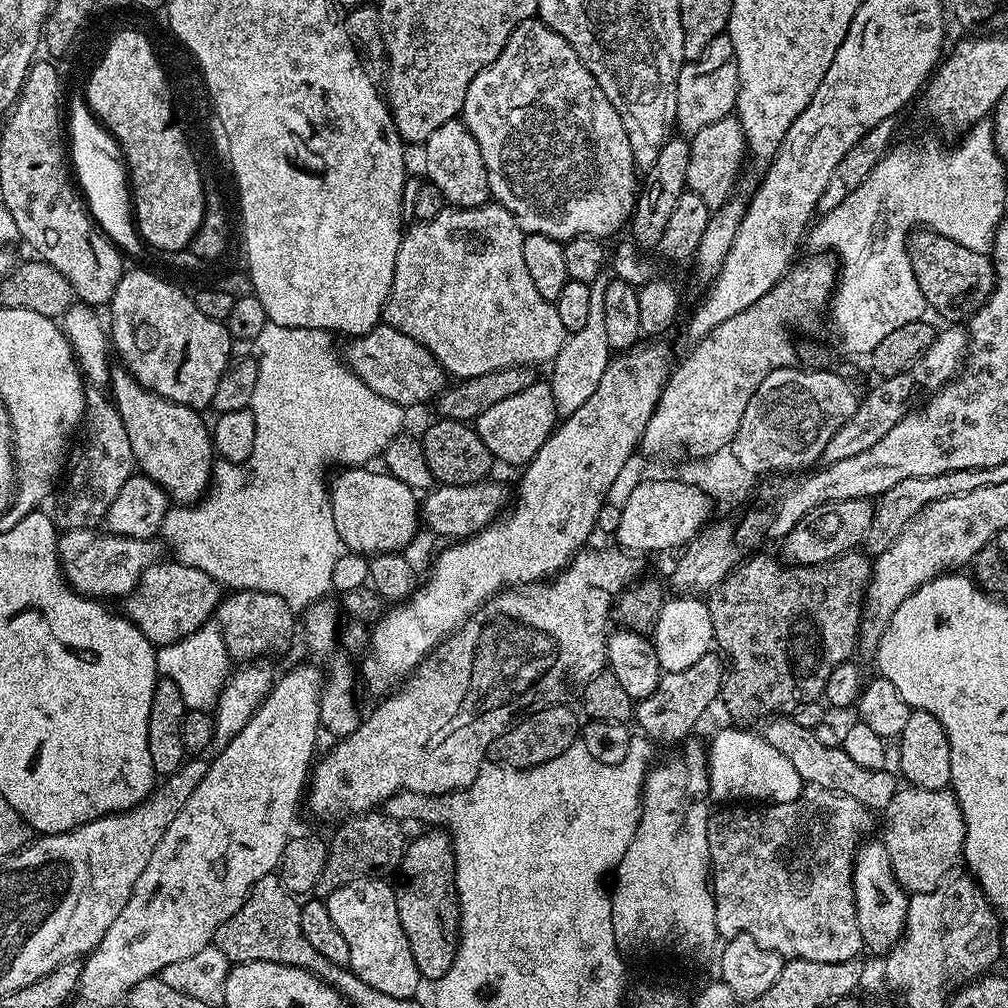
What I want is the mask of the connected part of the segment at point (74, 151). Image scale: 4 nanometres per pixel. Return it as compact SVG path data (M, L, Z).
M75 99L71 101L70 110L72 117L66 120L66 128L70 133L70 164L88 210L101 230L112 237L121 249L132 248L138 244L140 235L134 234L134 227L128 221L128 202L120 172L120 152L110 136L110 126L98 112L84 110L84 106Z

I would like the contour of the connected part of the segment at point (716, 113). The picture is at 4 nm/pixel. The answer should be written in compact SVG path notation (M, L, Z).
M721 34L706 46L697 60L680 65L676 83L676 126L681 137L691 138L698 130L733 115L738 98L738 62L734 46L726 34Z

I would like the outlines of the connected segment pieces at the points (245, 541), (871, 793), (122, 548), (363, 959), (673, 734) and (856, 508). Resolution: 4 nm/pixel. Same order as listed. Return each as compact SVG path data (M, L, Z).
M268 323L262 326L262 334L254 341L254 359L258 366L258 380L254 382L254 398L251 402L254 414L254 450L250 450L250 458L246 462L230 462L220 460L213 467L210 487L206 495L199 502L187 506L169 507L166 518L162 518L162 526L159 535L163 543L172 547L172 552L179 563L190 566L194 570L202 570L202 574L208 574L220 585L228 590L241 592L265 592L266 594L278 594L286 606L294 610L306 610L311 604L320 604L327 592L333 591L332 579L334 578L334 562L338 562L342 551L342 545L338 538L338 530L334 526L334 510L329 485L324 484L323 468L327 464L340 464L339 466L364 466L379 457L390 446L390 442L396 436L405 431L405 409L399 404L390 402L390 398L382 398L382 394L374 394L362 378L358 378L348 367L343 359L336 357L332 349L333 333L323 332L321 328L283 328L277 324Z
M791 715L773 716L763 721L762 735L774 750L778 750L798 770L798 774L804 779L805 785L814 788L834 790L843 796L854 798L854 802L862 802L870 810L882 810L894 798L898 790L897 777L885 770L866 770L858 766L858 762L850 759L840 746L822 746L818 742L815 731L811 728L798 726Z
M69 528L59 533L56 553L60 559L60 570L68 586L80 596L126 598L136 589L142 574L161 559L159 539L143 540L129 536L115 536L107 530L96 528Z
M384 878L350 882L327 896L326 903L334 926L338 926L342 938L346 938L346 946L350 946L347 967L352 969L352 973L362 978L366 986L374 986L374 990L390 994L390 998L410 1000L417 995L422 977L398 918L395 887L388 883Z
M709 654L698 658L698 662L694 662L694 666L686 666L686 670L674 670L673 672L664 672L658 682L658 690L654 690L654 694L650 694L650 698L639 701L634 708L635 723L640 723L640 728L645 737L649 741L655 740L682 740L692 730L692 727L699 722L704 716L704 711L713 703L717 703L720 694L720 684L724 680L726 671L725 665L722 663L721 657L716 654Z
M839 500L838 502L822 502L822 506L814 506L810 514L806 514L786 534L782 541L783 559L790 564L821 564L833 560L835 556L843 556L853 551L859 540L867 537L872 525L873 505L867 500Z

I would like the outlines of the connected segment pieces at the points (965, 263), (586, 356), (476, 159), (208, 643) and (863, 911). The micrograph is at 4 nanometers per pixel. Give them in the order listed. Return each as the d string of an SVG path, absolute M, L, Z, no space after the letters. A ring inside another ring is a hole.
M921 226L909 232L908 257L910 266L914 270L914 278L918 278L918 290L922 290L925 305L931 311L933 308L944 319L944 322L967 321L990 298L996 285L996 271L992 265L991 255L970 250L962 246L959 239L942 232L933 232L930 228Z
M601 274L597 280L593 280L590 290L590 314L583 324L582 330L567 333L562 350L558 350L556 359L551 361L552 377L550 383L554 402L556 403L556 415L563 418L574 414L594 390L598 390L598 382L602 382L602 374L606 374L606 366L613 355L612 347L606 342L606 314L602 314L602 302L606 294L606 286L609 277Z
M463 119L442 122L442 126L438 126L438 130L434 130L434 134L430 134L428 141L422 145L422 152L427 179L442 190L445 201L451 207L477 208L489 203L492 191L482 162L482 150L478 150L478 142L474 142Z
M215 622L203 624L194 634L186 634L178 642L159 645L156 649L156 671L163 679L178 686L185 709L190 712L207 712L215 709L224 684L230 675L230 657L222 638L220 625Z
M868 838L856 849L852 863L852 889L856 899L858 930L867 951L887 954L904 934L909 893L896 880L883 839Z

